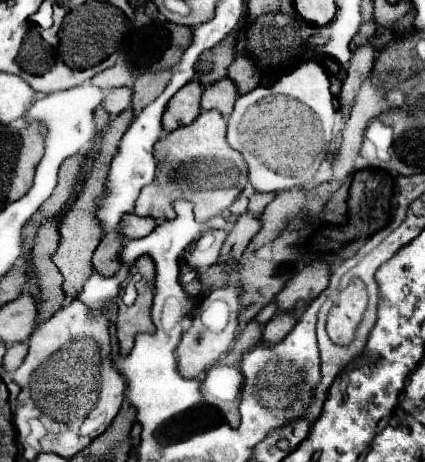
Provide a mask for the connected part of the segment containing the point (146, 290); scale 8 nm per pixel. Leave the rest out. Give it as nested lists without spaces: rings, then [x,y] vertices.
[[[140,256],[134,262],[134,272],[142,274],[142,280],[136,284],[138,288],[138,298],[132,306],[122,304],[118,298],[118,342],[120,342],[120,352],[128,354],[134,346],[134,336],[140,332],[152,332],[154,324],[150,320],[150,306],[154,298],[154,276],[156,276],[156,266],[150,256]]]

